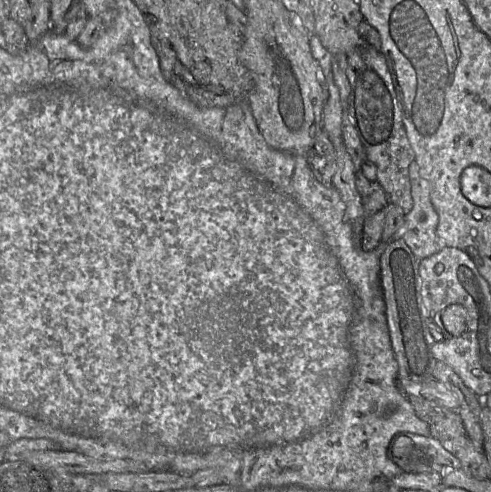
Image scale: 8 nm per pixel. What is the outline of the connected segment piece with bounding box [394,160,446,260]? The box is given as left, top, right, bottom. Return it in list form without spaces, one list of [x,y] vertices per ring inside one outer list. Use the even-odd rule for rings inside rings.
[[[415,160],[409,166],[409,177],[413,207],[405,215],[404,224],[394,238],[405,241],[414,255],[422,260],[439,252],[446,244],[436,234],[439,216],[431,202],[430,183],[420,175]]]

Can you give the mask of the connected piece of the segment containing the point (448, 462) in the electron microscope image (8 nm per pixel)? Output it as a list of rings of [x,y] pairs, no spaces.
[[[399,434],[388,448],[388,456],[404,472],[429,473],[461,468],[460,461],[431,435]]]

